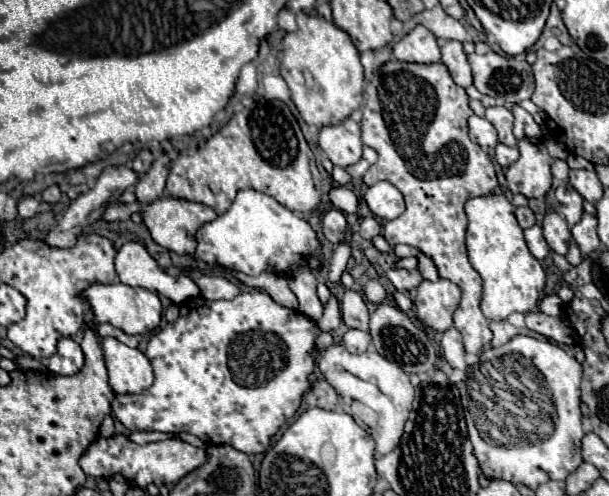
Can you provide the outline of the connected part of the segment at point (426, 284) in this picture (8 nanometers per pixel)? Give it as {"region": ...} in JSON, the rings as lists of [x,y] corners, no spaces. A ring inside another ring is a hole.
{"region":[[[443,278],[437,282],[423,280],[415,298],[417,318],[429,328],[445,332],[453,326],[453,312],[459,304],[459,298],[461,292],[453,282]]]}

